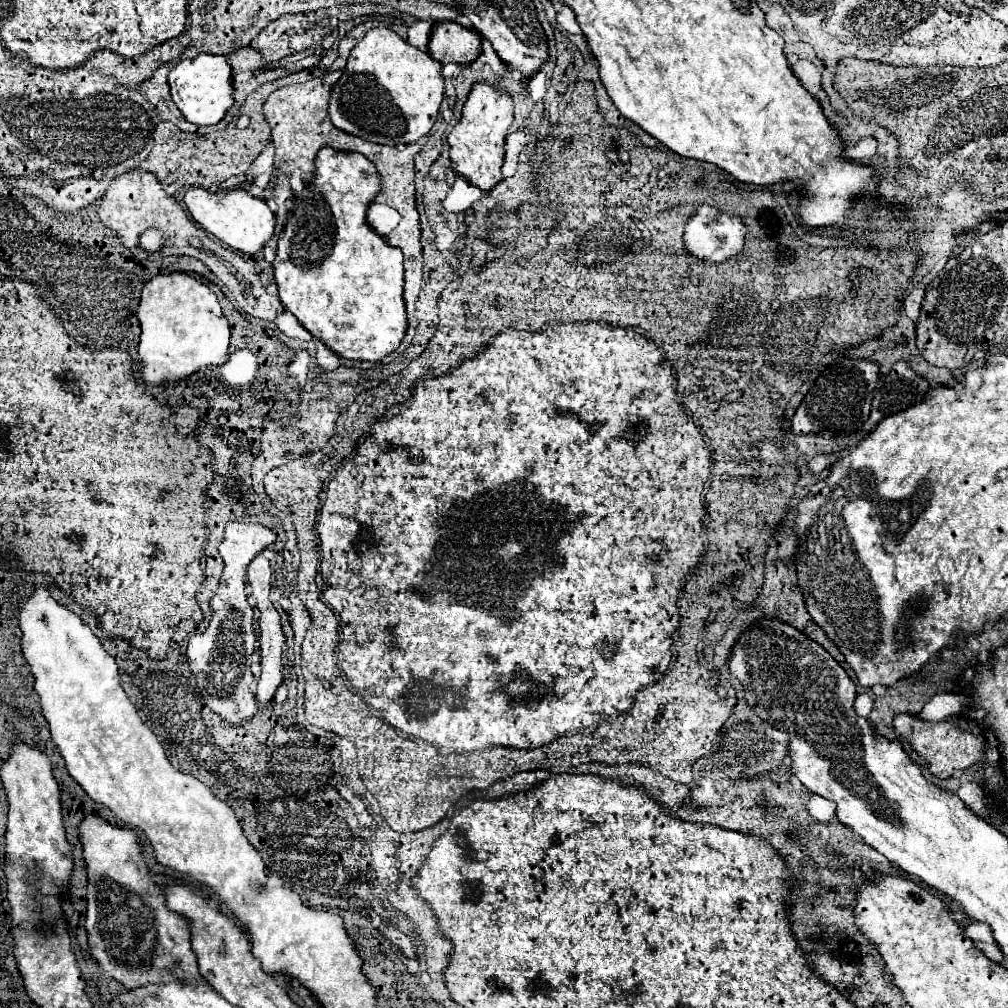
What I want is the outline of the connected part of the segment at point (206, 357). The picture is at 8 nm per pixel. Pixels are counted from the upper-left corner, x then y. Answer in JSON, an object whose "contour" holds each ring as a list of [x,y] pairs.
{"contour":[[[170,273],[170,275],[156,275],[144,287],[138,303],[136,317],[140,321],[140,345],[138,355],[142,359],[142,379],[144,383],[174,383],[198,369],[210,365],[222,365],[228,359],[228,345],[230,345],[230,327],[226,317],[222,315],[220,303],[214,291],[202,283],[200,279],[186,275],[186,273]]]}

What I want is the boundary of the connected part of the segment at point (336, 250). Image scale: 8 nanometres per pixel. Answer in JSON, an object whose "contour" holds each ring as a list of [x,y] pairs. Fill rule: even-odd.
{"contour":[[[330,147],[320,149],[320,153],[316,157],[316,177],[312,179],[312,183],[308,183],[308,187],[298,197],[292,197],[294,207],[292,207],[288,223],[286,223],[286,227],[284,227],[284,231],[282,231],[280,239],[278,239],[278,255],[274,259],[276,283],[278,283],[278,289],[280,289],[280,301],[284,303],[284,307],[298,319],[298,323],[306,331],[310,331],[316,339],[320,339],[328,349],[332,349],[340,357],[352,359],[352,361],[380,361],[382,357],[386,357],[388,353],[392,353],[392,351],[398,349],[398,345],[402,343],[402,339],[406,335],[406,329],[408,329],[406,305],[404,305],[404,297],[402,297],[402,293],[404,293],[404,267],[402,267],[400,249],[390,247],[366,223],[366,209],[374,201],[374,197],[376,197],[378,191],[380,191],[380,177],[376,175],[376,167],[372,167],[372,161],[364,159],[364,155],[334,151]]]}

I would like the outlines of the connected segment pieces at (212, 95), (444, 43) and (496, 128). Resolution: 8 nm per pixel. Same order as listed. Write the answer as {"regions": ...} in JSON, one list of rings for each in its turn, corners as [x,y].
{"regions":[[[[200,53],[194,59],[182,59],[168,73],[170,95],[186,121],[194,125],[216,125],[226,111],[234,105],[234,87],[232,87],[232,71],[222,55]]],[[[440,21],[430,37],[430,55],[442,65],[472,65],[482,55],[482,37],[454,21]]],[[[476,83],[464,103],[462,119],[448,135],[450,161],[454,173],[482,191],[492,191],[500,181],[500,167],[504,163],[504,139],[512,123],[512,99],[506,93],[498,93],[486,83]]]]}

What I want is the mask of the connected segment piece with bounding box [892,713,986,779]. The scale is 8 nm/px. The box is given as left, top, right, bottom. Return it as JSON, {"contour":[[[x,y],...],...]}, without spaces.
{"contour":[[[902,713],[902,715],[896,715],[894,721],[892,721],[892,727],[894,731],[904,737],[910,747],[922,755],[926,761],[928,761],[928,771],[938,777],[938,779],[948,779],[952,777],[952,773],[956,771],[962,771],[970,765],[974,765],[982,755],[984,755],[984,747],[986,747],[986,741],[982,735],[974,735],[970,731],[962,731],[958,729],[954,723],[950,721],[942,721],[942,723],[924,723],[920,719],[916,719],[914,715],[908,715],[908,713]]]}

